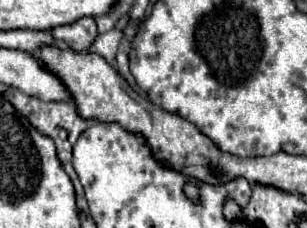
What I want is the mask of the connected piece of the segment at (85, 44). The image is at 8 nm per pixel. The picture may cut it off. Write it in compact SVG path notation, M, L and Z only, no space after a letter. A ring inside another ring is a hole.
M82 17L72 25L54 27L52 35L58 43L66 43L74 51L88 51L90 45L98 39L98 27L92 17Z

